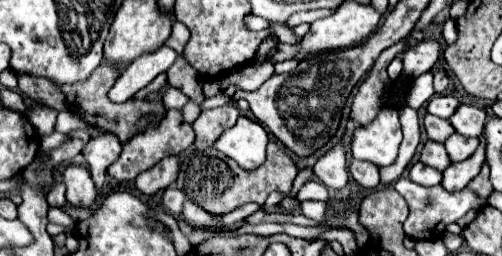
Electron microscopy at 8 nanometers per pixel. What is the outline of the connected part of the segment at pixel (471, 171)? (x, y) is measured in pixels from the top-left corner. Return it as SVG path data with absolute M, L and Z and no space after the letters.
M482 140L482 144L476 148L476 152L470 158L466 158L464 162L450 164L442 172L442 186L448 192L456 192L456 190L466 188L466 184L480 172L482 164L484 164L484 140Z

